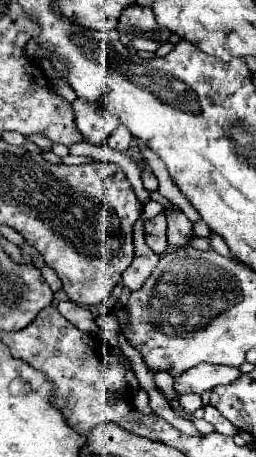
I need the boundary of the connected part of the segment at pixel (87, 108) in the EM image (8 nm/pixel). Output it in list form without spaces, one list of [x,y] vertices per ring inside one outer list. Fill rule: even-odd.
[[[76,98],[72,108],[76,114],[78,130],[84,134],[86,140],[90,140],[90,144],[102,144],[120,124],[118,118],[108,114],[102,104],[90,104]]]

